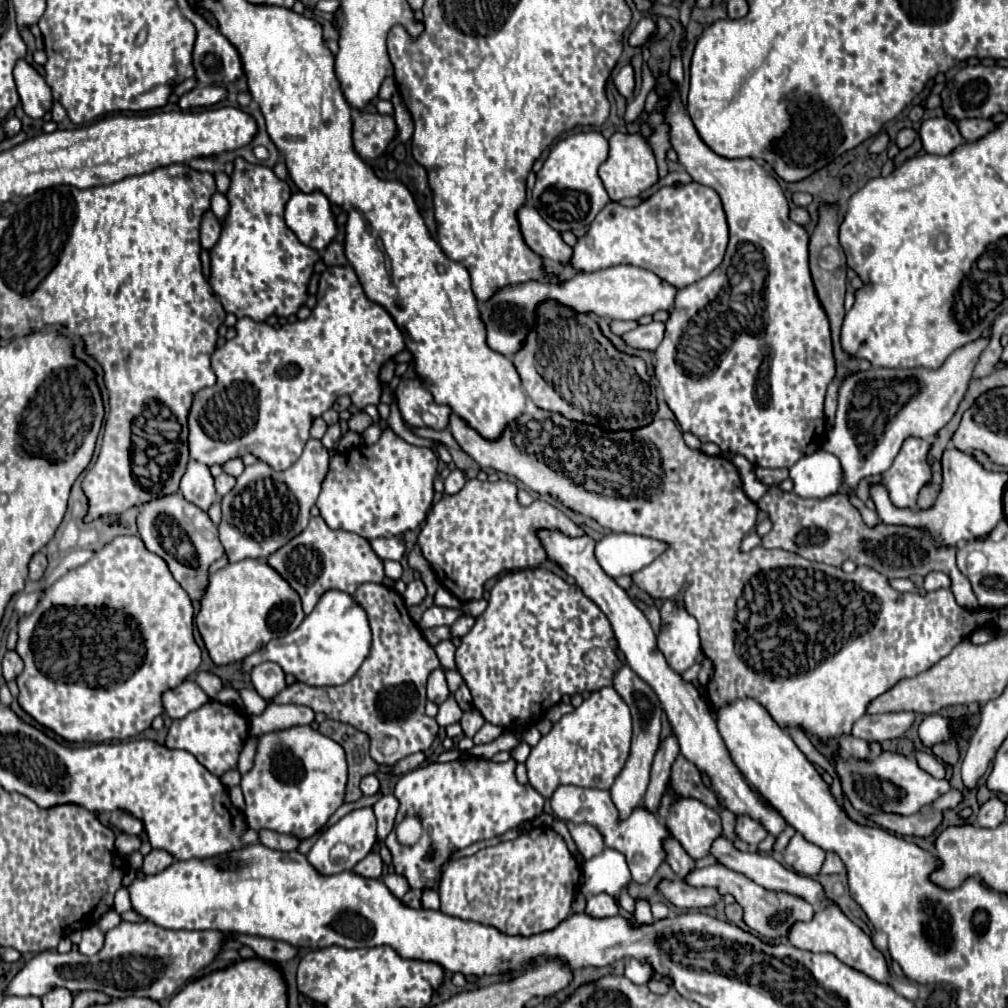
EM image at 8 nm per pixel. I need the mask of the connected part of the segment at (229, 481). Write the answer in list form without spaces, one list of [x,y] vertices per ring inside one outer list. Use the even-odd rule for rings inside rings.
[[[223,472],[221,476],[215,478],[215,488],[217,488],[219,496],[225,496],[227,492],[231,492],[233,486],[235,486],[235,478],[231,474],[227,474],[227,472]]]

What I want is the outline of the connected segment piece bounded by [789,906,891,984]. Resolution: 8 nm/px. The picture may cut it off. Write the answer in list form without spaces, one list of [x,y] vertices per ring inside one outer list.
[[[829,906],[825,910],[815,912],[815,918],[811,922],[797,922],[789,932],[789,944],[801,950],[809,950],[809,952],[831,952],[841,962],[867,974],[869,978],[891,984],[891,974],[889,974],[885,956],[873,946],[871,938],[859,926],[855,926],[837,906]]]

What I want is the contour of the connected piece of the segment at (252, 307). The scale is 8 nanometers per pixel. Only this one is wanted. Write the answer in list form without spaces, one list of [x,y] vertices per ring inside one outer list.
[[[235,158],[235,168],[231,174],[231,186],[227,190],[229,212],[221,222],[221,236],[217,244],[211,248],[211,276],[209,286],[219,296],[225,312],[235,314],[237,318],[251,318],[255,322],[265,322],[271,314],[275,316],[291,316],[295,314],[307,300],[307,286],[313,274],[315,262],[321,260],[321,254],[313,248],[307,248],[297,240],[297,236],[289,230],[283,220],[285,204],[291,198],[291,188],[285,180],[279,180],[271,168],[263,164],[249,164],[243,158]]]

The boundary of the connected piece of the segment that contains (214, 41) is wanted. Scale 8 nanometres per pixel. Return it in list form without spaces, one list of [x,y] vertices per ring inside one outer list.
[[[185,8],[183,14],[197,28],[193,66],[195,66],[195,78],[199,80],[199,84],[205,84],[205,86],[229,84],[243,78],[245,72],[243,72],[243,64],[237,48],[191,8]]]

